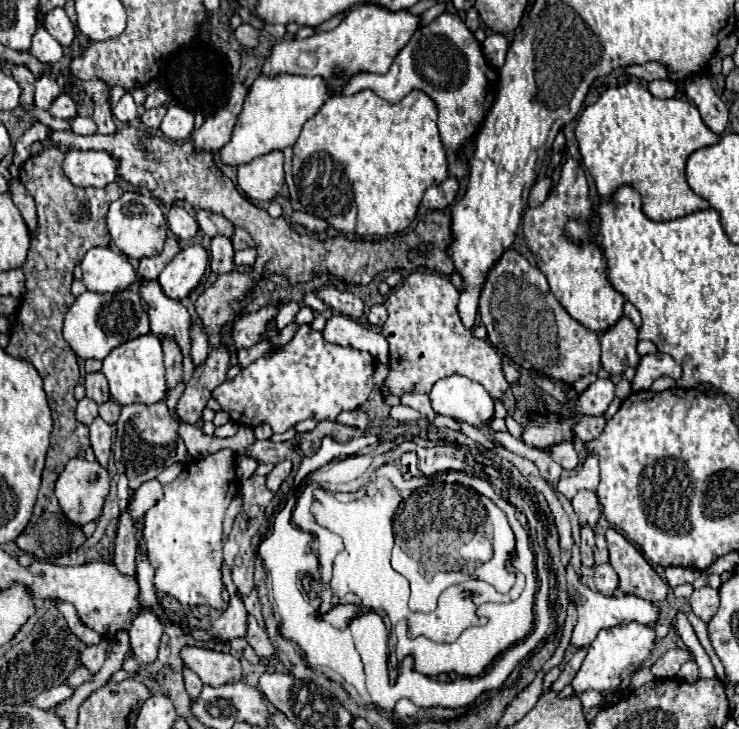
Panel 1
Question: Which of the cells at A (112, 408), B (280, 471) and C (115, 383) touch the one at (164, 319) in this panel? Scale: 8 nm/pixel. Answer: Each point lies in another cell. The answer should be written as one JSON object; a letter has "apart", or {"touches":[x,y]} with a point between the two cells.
{"A":"apart","B":"apart","C":{"touches":[155,335]}}

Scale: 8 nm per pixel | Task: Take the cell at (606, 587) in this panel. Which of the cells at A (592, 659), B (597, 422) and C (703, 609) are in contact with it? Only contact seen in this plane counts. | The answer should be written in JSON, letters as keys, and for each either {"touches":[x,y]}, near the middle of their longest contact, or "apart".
{"A":"apart","B":"apart","C":"apart"}

